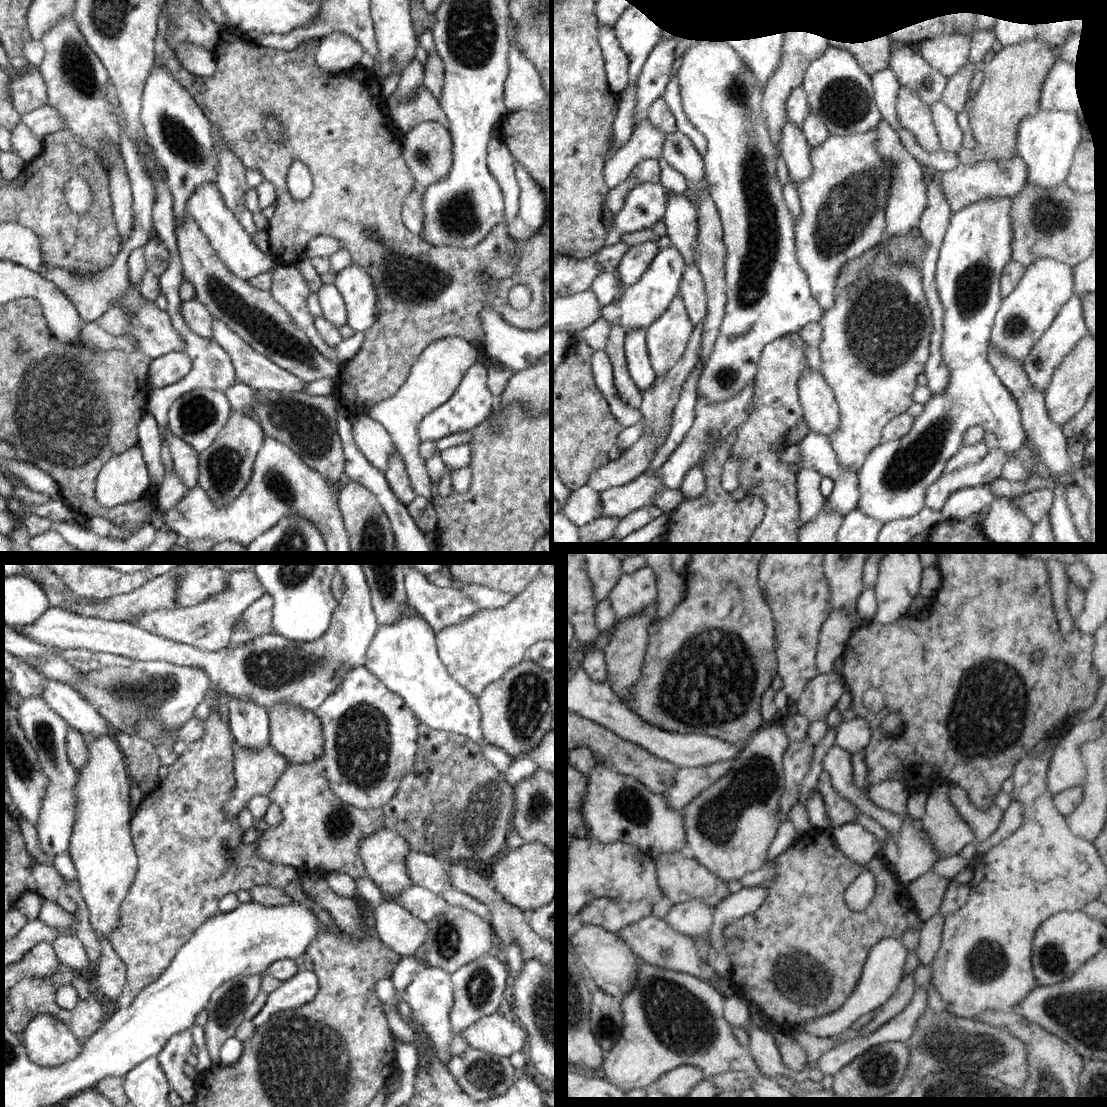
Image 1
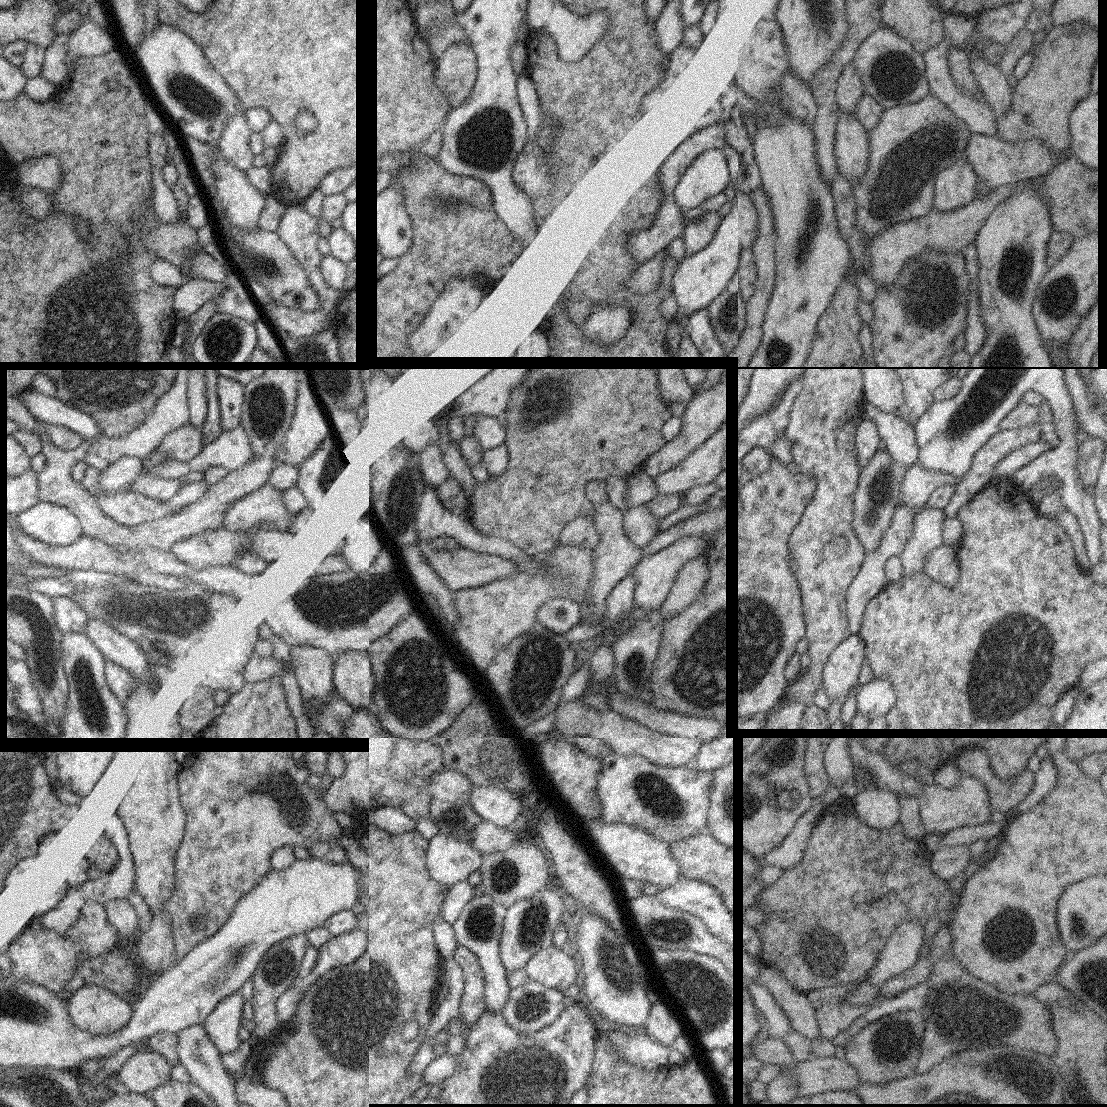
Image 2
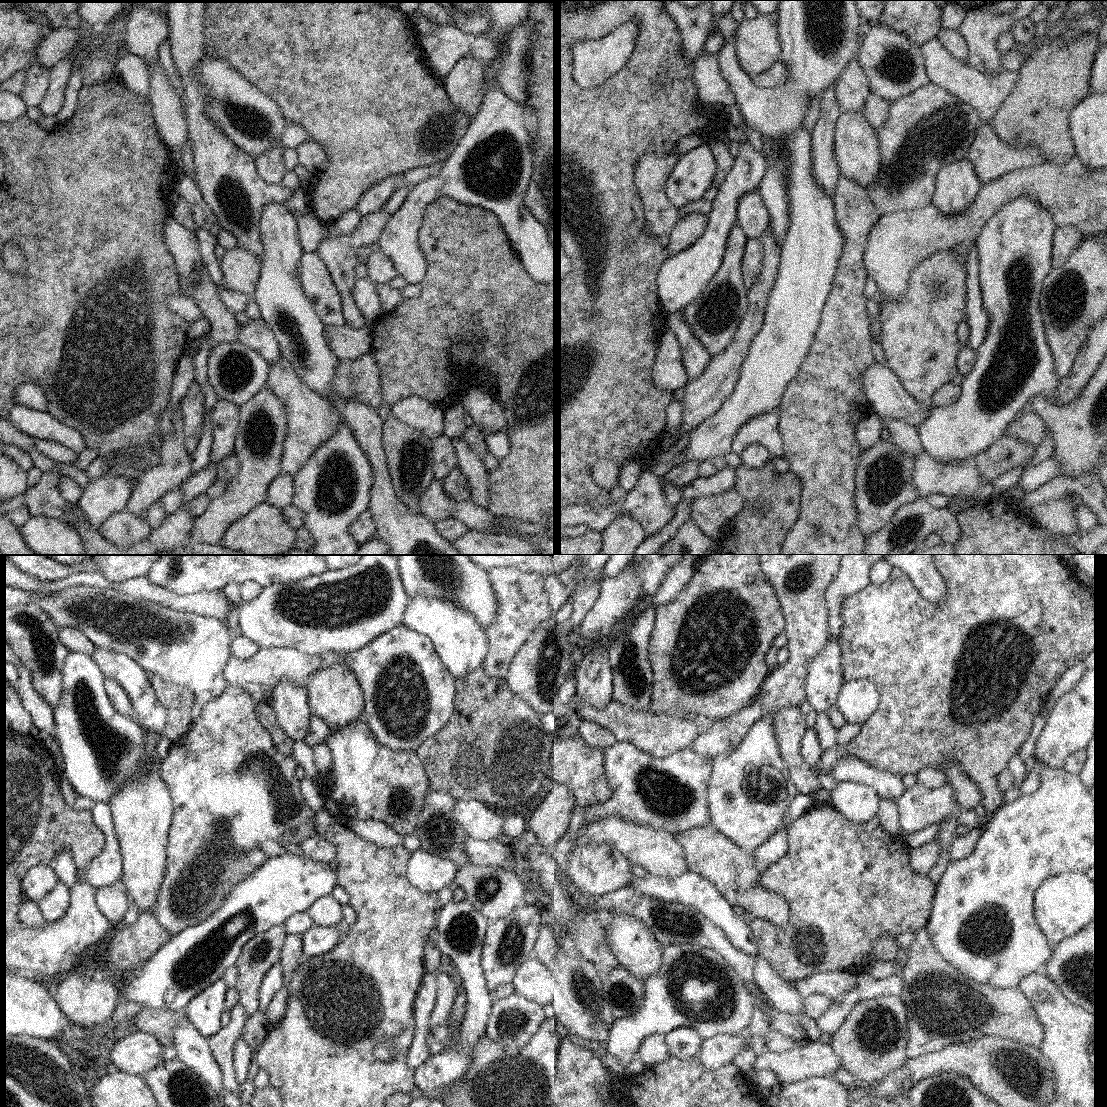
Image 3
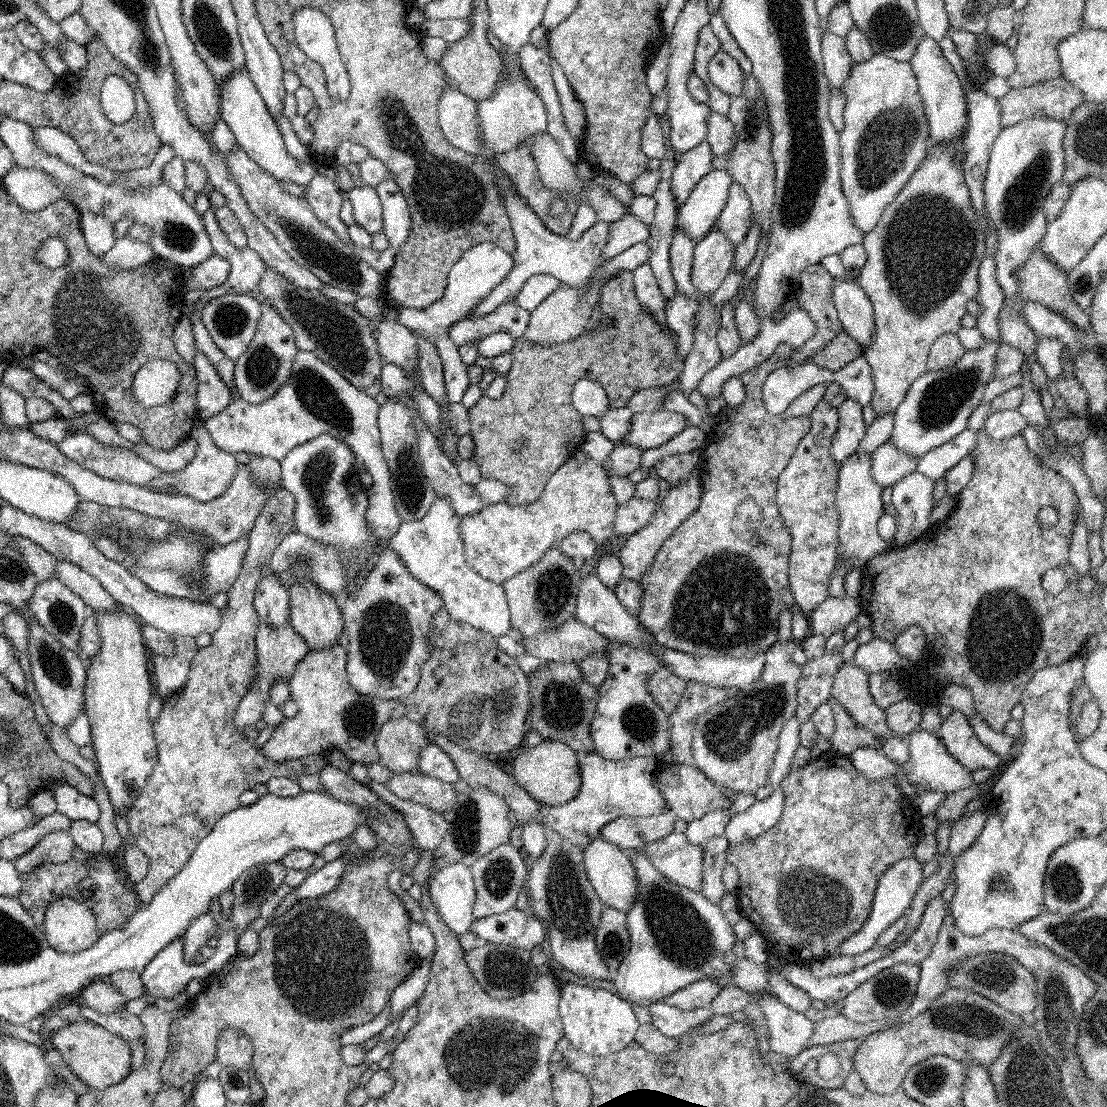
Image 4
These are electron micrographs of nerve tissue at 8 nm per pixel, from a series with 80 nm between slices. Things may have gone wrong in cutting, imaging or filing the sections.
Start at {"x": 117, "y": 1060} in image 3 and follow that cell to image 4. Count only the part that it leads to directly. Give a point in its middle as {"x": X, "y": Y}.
{"x": 103, "y": 997}

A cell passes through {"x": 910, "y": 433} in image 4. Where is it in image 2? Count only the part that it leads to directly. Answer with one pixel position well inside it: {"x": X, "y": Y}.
{"x": 1012, "y": 245}

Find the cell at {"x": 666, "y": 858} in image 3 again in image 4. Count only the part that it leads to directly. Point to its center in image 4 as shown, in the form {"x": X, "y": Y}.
{"x": 611, "y": 790}

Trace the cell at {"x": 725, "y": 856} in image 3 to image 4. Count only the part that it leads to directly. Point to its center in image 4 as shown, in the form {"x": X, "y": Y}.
{"x": 690, "y": 796}

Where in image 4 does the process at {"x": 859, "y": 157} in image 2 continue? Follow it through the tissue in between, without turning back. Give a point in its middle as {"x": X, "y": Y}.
{"x": 837, "y": 61}

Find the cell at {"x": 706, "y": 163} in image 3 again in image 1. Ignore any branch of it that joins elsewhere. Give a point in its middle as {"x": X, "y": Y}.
{"x": 645, "y": 206}

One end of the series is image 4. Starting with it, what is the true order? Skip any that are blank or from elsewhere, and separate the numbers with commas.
4, 1, 2, 3

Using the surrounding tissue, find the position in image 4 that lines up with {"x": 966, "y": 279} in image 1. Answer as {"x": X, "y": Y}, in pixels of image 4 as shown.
{"x": 1011, "y": 206}

